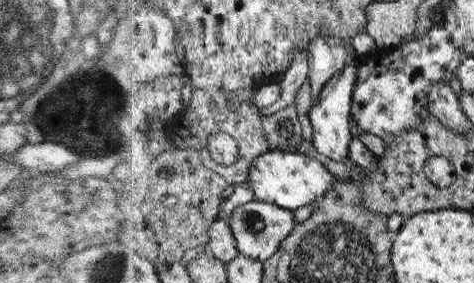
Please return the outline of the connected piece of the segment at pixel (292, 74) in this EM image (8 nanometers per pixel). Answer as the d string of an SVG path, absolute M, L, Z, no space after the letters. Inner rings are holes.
M299 50L294 55L291 67L286 71L286 76L280 80L280 84L284 89L281 99L275 105L263 109L263 113L273 115L273 113L280 112L281 109L285 109L288 105L299 102L301 88L308 81L311 81L310 73L309 53L306 54L303 50Z

